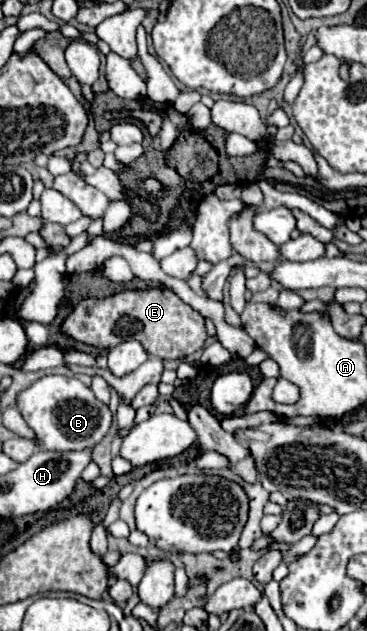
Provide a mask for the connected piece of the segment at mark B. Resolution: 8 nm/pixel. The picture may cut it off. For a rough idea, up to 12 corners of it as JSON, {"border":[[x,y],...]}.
{"border":[[72,376],[18,396],[42,450],[88,450],[110,408]]}

